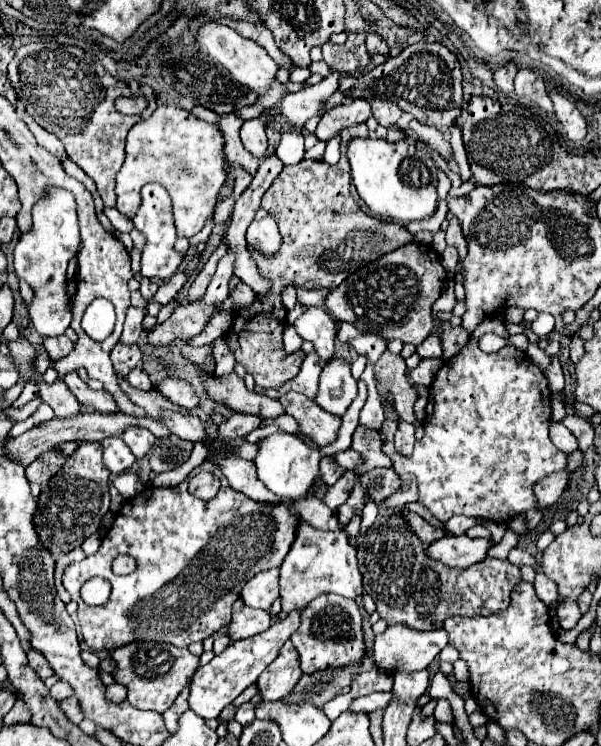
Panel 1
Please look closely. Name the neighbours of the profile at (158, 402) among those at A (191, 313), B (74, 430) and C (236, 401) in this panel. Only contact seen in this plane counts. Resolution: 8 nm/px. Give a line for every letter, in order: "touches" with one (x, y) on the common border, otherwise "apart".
A: apart
B: touches (154, 419)
C: apart

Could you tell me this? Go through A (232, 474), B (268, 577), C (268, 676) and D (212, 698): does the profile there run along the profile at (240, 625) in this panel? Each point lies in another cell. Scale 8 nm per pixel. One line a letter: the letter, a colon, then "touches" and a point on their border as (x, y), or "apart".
A: apart
B: touches (256, 608)
C: apart
D: touches (253, 634)

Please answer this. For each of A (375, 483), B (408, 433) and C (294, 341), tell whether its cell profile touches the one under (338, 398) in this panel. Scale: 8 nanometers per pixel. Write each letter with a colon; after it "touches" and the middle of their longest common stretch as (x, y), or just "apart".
A: apart
B: apart
C: apart

